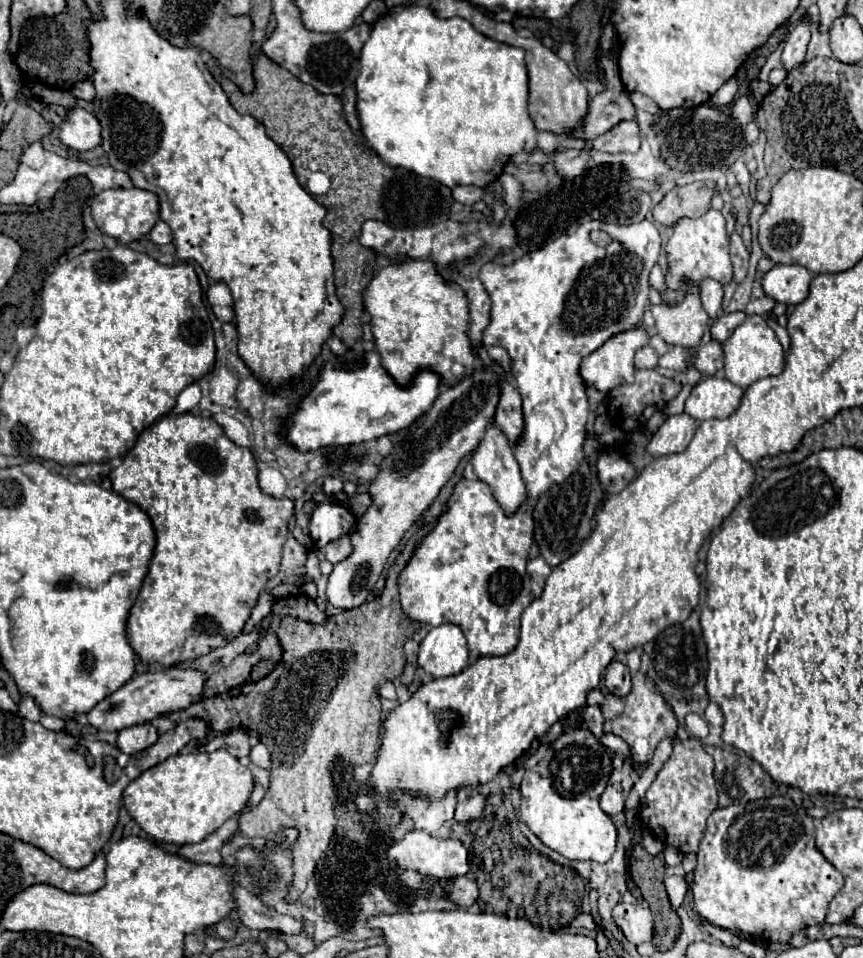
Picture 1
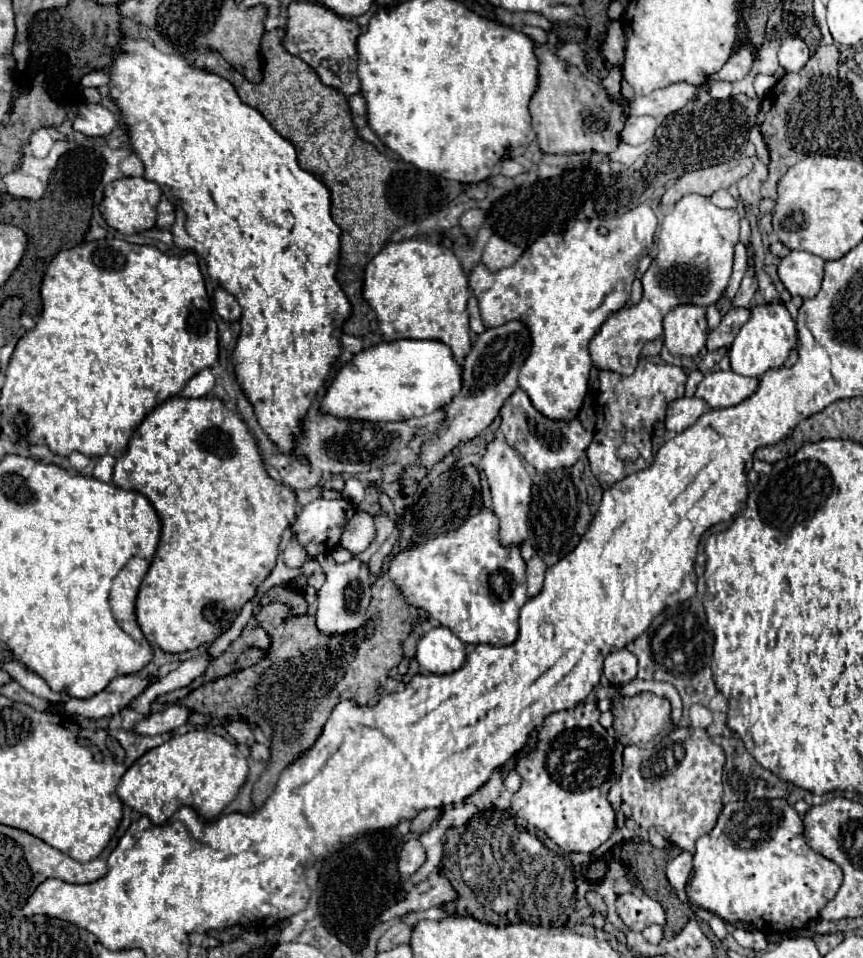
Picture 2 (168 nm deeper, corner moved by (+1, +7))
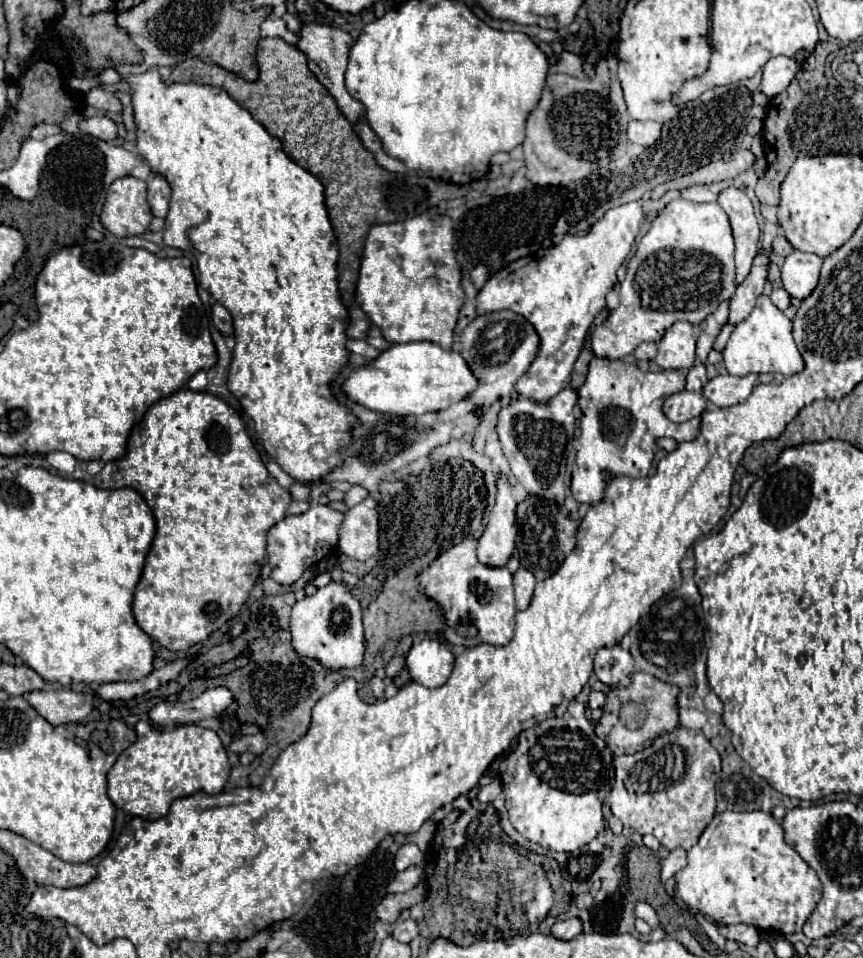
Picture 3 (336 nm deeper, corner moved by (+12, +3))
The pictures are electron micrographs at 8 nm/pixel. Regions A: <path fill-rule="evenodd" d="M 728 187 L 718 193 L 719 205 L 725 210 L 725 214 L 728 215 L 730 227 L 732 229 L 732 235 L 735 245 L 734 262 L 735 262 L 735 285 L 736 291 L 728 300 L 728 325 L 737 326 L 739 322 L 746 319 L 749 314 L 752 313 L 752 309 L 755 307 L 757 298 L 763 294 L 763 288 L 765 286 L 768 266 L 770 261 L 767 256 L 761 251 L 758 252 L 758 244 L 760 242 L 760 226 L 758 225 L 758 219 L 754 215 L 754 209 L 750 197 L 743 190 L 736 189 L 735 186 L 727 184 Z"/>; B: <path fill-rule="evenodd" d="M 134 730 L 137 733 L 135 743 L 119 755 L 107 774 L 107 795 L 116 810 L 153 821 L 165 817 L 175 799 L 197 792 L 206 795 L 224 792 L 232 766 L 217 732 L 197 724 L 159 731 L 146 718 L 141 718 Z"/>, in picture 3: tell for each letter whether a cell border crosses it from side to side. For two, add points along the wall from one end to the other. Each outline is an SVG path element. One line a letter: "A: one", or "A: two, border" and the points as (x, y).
A: two, border (758, 252), (751, 261), (747, 276), (736, 286)
B: one

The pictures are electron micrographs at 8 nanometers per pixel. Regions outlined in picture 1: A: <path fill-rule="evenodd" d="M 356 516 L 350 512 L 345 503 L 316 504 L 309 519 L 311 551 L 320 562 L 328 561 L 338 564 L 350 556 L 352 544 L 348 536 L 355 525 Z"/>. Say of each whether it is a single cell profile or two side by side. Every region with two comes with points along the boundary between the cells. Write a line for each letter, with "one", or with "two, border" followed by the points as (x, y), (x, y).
A: two, border (347, 535), (341, 535), (326, 544), (313, 548)

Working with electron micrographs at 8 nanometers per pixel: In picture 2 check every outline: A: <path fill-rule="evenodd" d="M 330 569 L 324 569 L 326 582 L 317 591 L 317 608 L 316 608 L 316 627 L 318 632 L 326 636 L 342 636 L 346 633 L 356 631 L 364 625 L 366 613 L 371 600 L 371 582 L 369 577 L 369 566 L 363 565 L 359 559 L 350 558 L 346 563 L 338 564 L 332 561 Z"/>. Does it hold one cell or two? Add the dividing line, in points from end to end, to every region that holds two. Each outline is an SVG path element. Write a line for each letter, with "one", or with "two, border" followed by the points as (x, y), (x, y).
A: one

